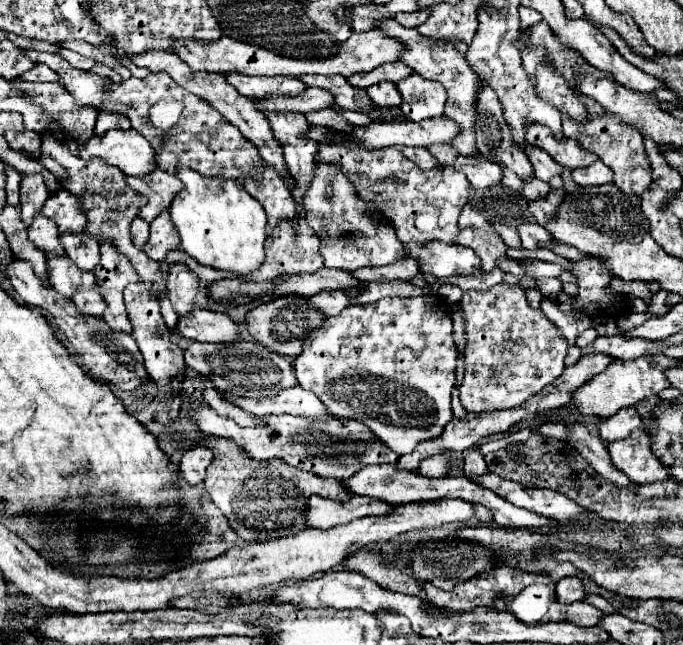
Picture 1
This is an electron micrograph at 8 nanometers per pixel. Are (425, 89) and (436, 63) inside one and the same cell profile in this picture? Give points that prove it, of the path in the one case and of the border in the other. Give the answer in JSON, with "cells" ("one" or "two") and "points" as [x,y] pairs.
{"cells":"two","points":[[413,71],[416,74],[420,74],[422,78],[439,82],[442,86],[444,86],[447,92],[447,100],[444,115]]}

